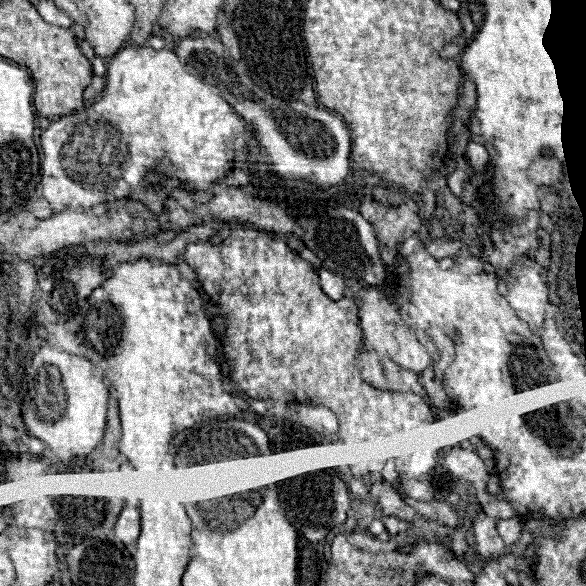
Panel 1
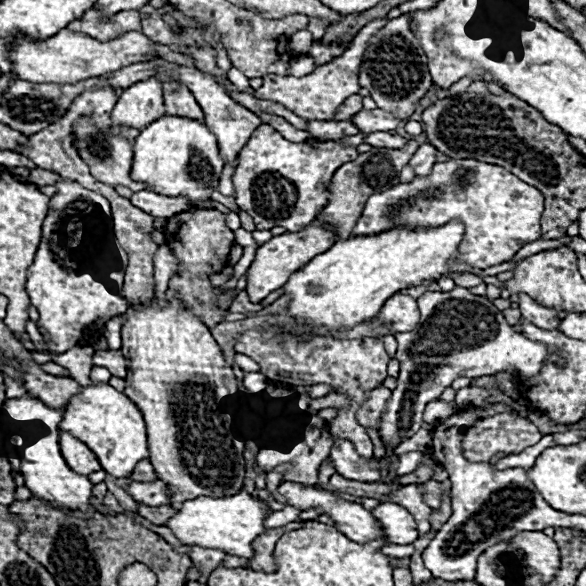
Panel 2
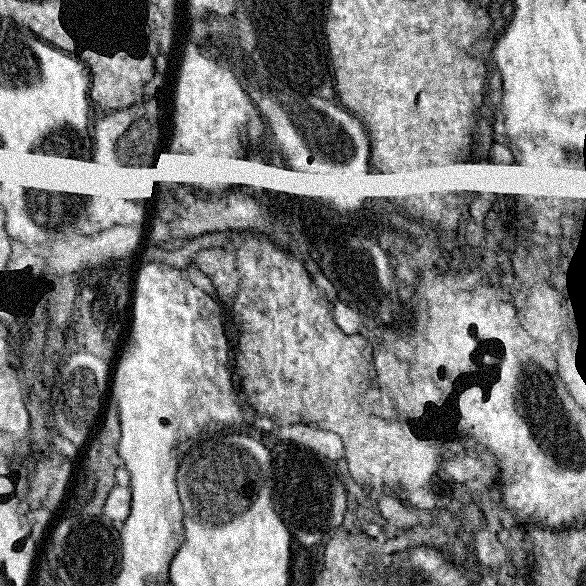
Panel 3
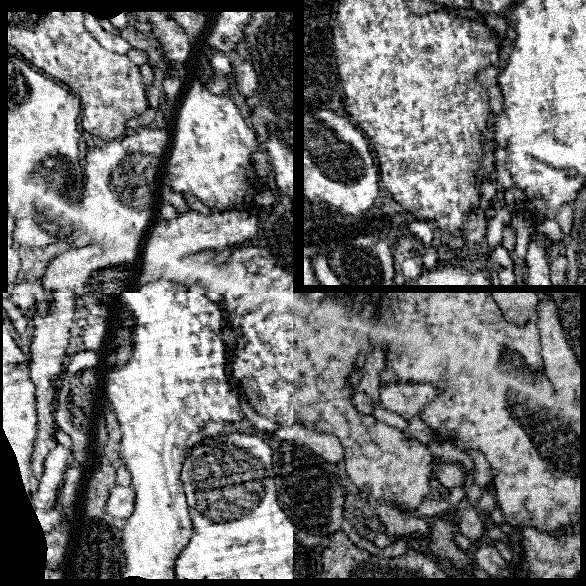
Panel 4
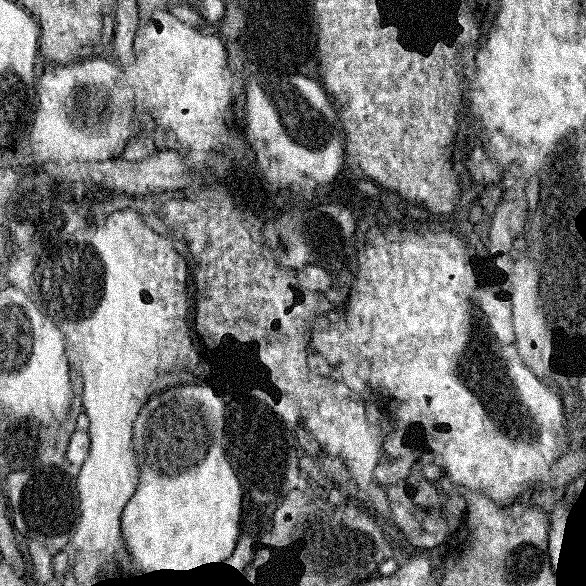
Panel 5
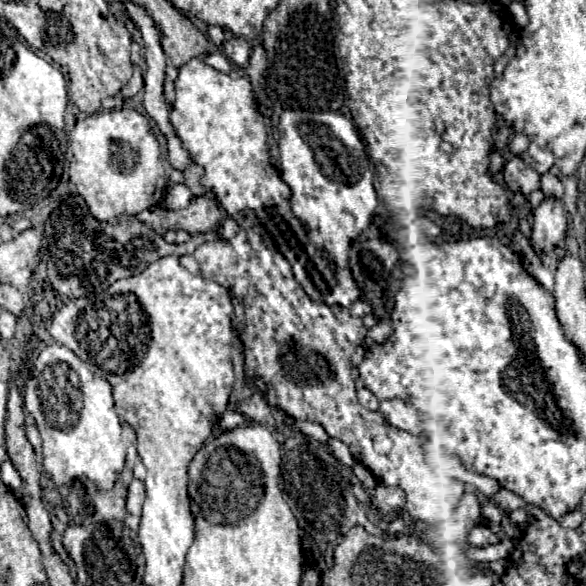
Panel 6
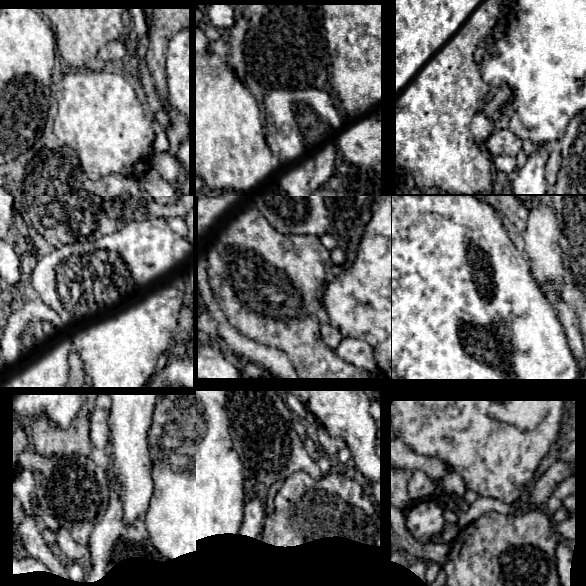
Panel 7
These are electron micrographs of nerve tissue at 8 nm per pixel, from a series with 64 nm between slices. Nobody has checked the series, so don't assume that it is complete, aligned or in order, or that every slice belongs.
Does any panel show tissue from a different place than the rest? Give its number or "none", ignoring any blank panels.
2

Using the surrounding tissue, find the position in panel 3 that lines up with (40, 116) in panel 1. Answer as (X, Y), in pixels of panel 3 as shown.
(95, 109)

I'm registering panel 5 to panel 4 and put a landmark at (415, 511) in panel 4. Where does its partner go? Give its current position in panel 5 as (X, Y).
(368, 474)

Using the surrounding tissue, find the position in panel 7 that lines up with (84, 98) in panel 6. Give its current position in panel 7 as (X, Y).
(73, 57)

